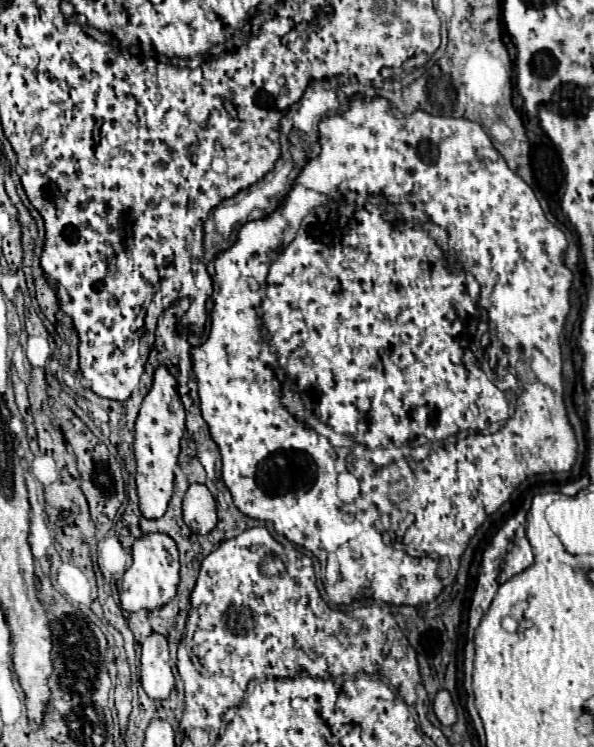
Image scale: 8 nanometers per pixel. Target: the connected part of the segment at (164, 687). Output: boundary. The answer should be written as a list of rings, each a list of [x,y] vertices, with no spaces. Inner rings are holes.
[[[151,634],[143,642],[141,654],[141,684],[151,700],[165,700],[175,686],[175,678],[169,666],[167,638]]]

